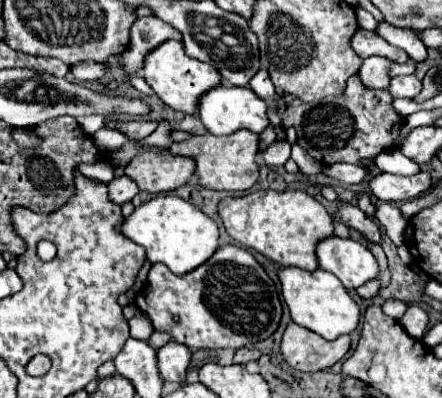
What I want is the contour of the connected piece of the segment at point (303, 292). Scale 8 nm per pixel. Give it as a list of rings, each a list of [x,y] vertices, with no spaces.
[[[281,267],[277,275],[281,281],[283,299],[291,311],[291,319],[301,327],[321,335],[323,339],[335,339],[343,333],[351,333],[357,327],[359,307],[333,273],[325,269],[315,269],[311,273],[299,267]]]

